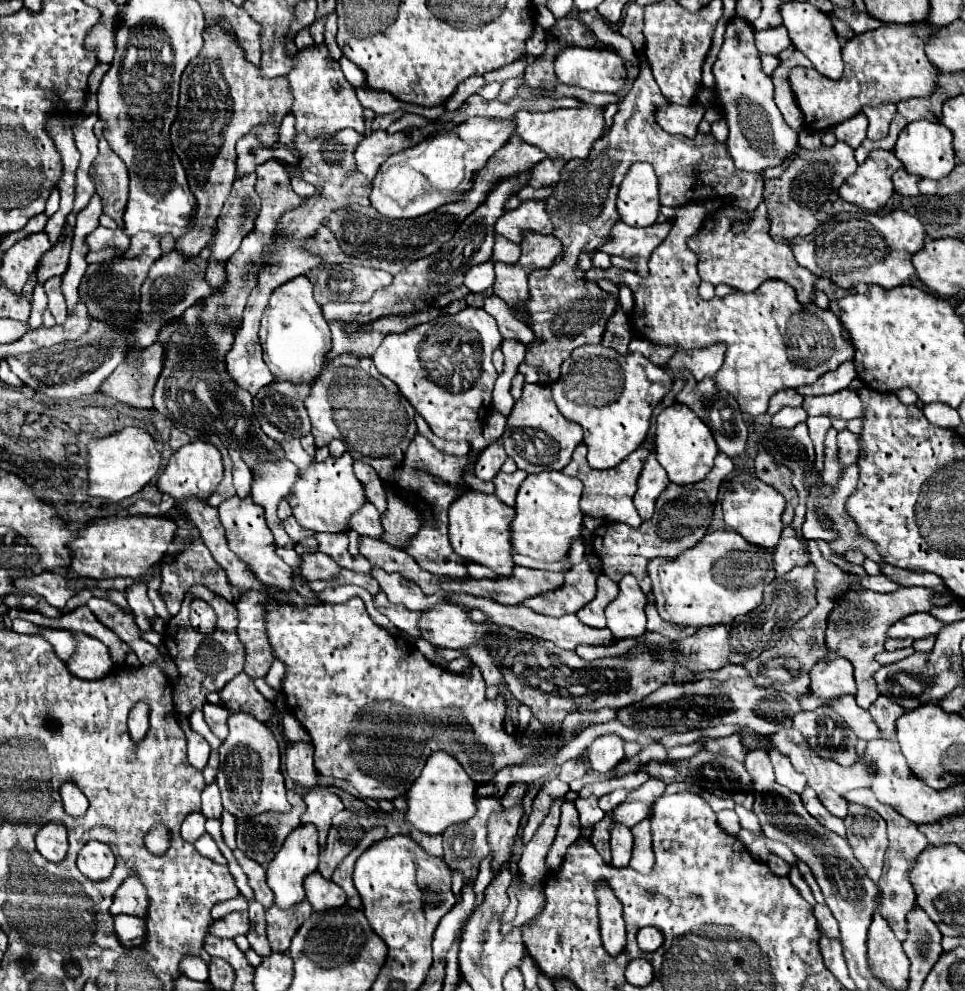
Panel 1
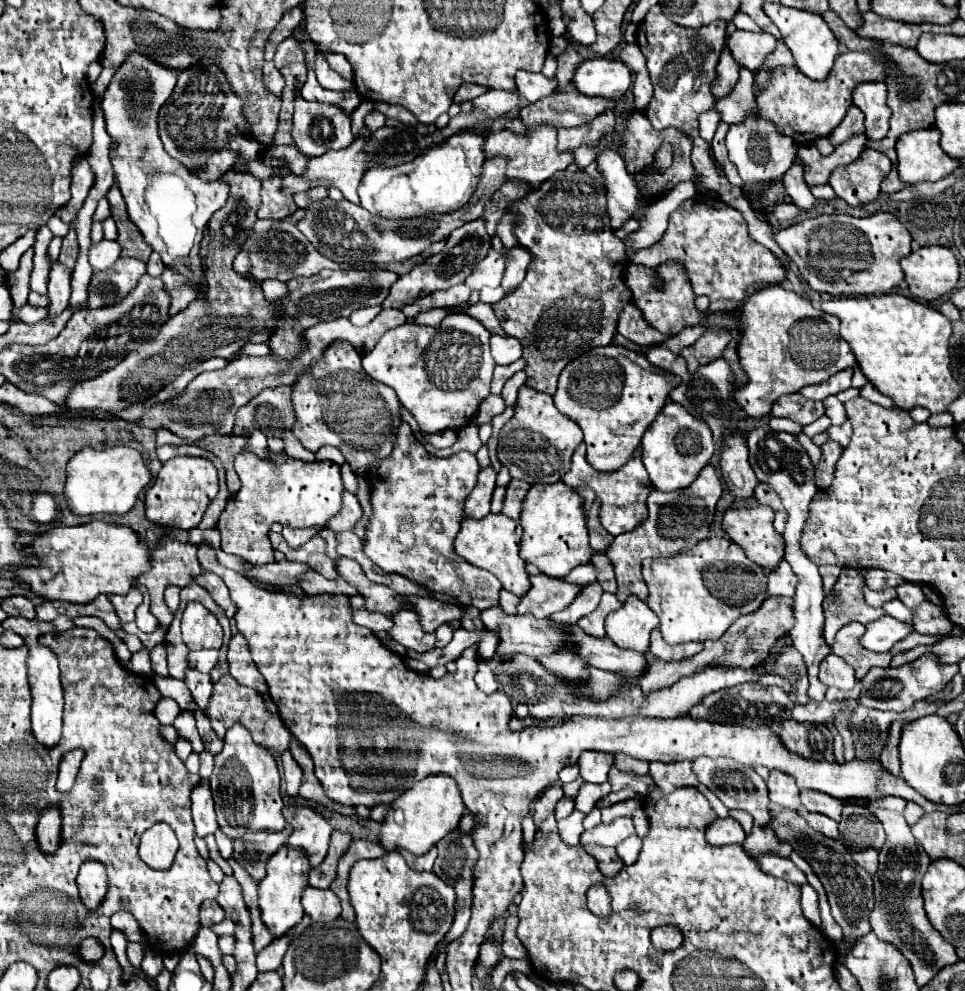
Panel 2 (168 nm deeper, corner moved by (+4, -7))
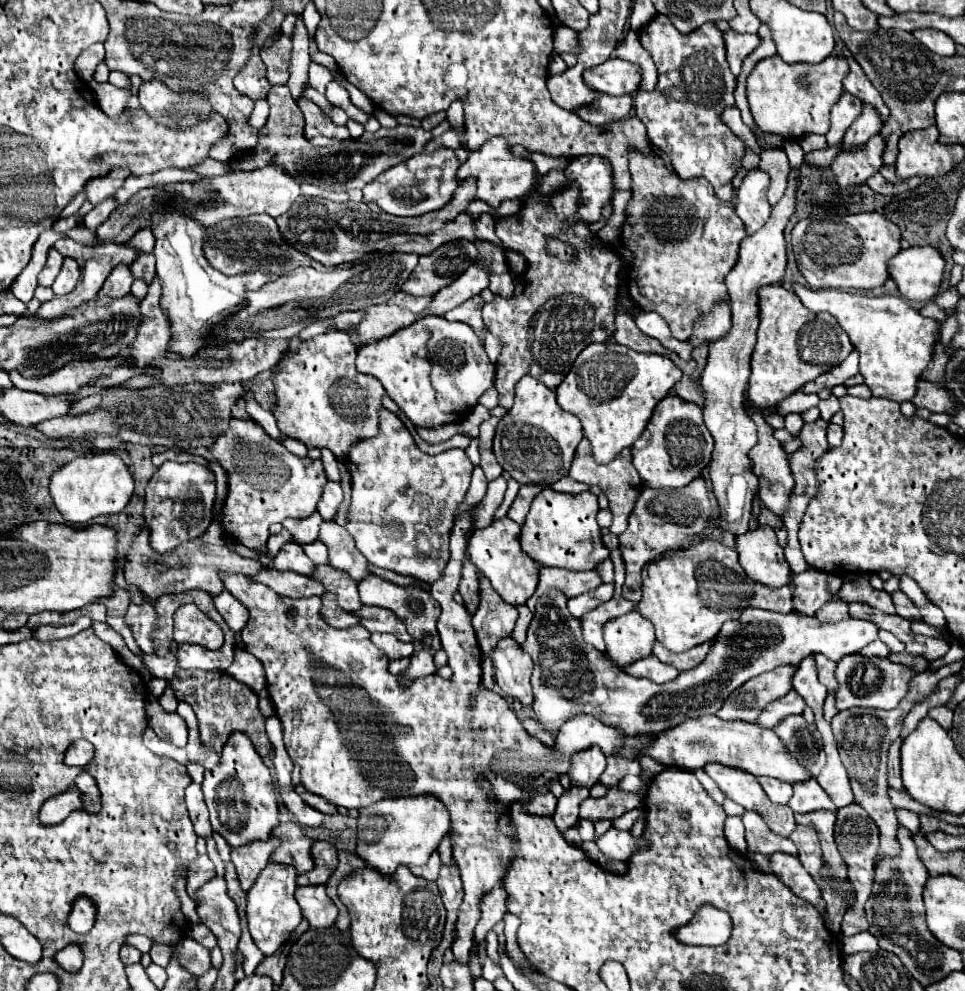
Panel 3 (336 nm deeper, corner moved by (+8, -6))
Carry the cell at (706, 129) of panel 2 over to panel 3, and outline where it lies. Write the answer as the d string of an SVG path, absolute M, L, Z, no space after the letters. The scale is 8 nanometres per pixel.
M726 107L722 113L722 120L747 146L759 155L760 148L756 137L751 129L744 125L737 107Z

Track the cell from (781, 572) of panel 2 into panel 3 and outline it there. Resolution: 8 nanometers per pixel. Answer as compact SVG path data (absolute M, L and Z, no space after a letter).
M760 586L760 590L754 590L754 598L750 600L750 606L770 610L770 612L792 612L792 590L790 586L782 586L778 590Z

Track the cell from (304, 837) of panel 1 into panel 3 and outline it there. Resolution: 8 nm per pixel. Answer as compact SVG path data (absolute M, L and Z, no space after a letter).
M268 862L266 870L262 870L262 874L254 882L254 886L248 890L248 906L246 906L248 928L250 928L250 934L252 934L252 940L258 944L258 948L266 956L274 954L290 938L290 934L294 932L294 928L302 920L300 906L294 900L296 878L298 878L298 874L296 874L294 866Z

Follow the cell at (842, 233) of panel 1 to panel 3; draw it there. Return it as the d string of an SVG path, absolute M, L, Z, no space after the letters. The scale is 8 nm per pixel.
M882 214L824 216L800 220L792 230L792 250L802 276L812 288L872 290L888 280L888 260L900 252L900 230Z

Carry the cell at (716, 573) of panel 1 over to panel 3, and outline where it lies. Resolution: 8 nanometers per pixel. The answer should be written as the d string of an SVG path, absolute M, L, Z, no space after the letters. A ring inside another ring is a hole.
M700 540L700 544L690 550L678 550L652 562L644 568L642 578L638 612L652 622L656 640L676 654L712 642L720 626L730 618L738 618L752 598L752 592L742 592L742 582L736 584L738 580L746 580L746 574L738 564L738 554L718 540ZM710 564L714 570L710 570ZM716 568L720 570L716 572ZM720 578L726 578L728 582L722 584Z

